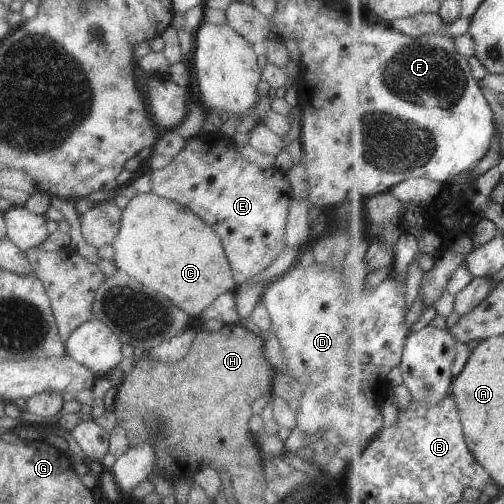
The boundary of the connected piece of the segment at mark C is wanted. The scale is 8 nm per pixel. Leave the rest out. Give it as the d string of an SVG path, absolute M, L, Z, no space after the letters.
M136 193L128 200L123 210L112 200L94 203L93 207L79 215L80 232L87 244L93 248L110 245L113 248L112 262L119 270L125 270L139 284L162 294L171 304L181 308L192 319L201 314L201 318L219 320L225 325L237 325L237 311L234 291L237 287L232 278L221 241L212 228L209 228L191 210L173 202L149 193Z

